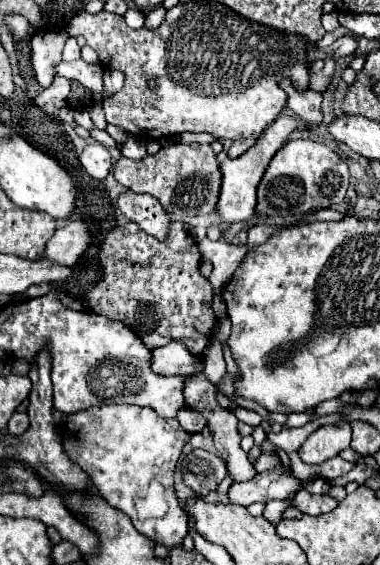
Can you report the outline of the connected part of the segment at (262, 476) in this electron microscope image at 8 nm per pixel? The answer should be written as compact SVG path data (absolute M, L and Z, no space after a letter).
M278 465L272 471L258 473L252 481L246 483L234 483L228 491L232 505L248 507L256 501L268 503L272 499L286 499L294 495L300 489L300 483L292 471L282 471L282 465Z

